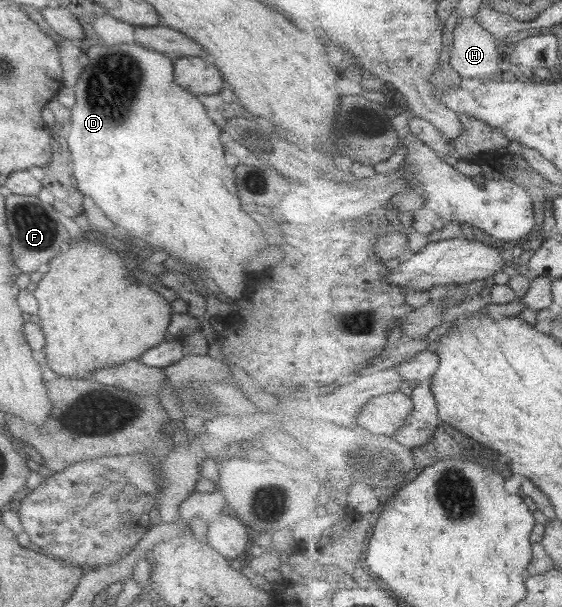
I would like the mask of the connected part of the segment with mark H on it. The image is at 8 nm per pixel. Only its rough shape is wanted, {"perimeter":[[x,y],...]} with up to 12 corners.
{"perimeter":[[459,16],[451,66],[466,79],[497,78],[501,46],[474,16]]}

